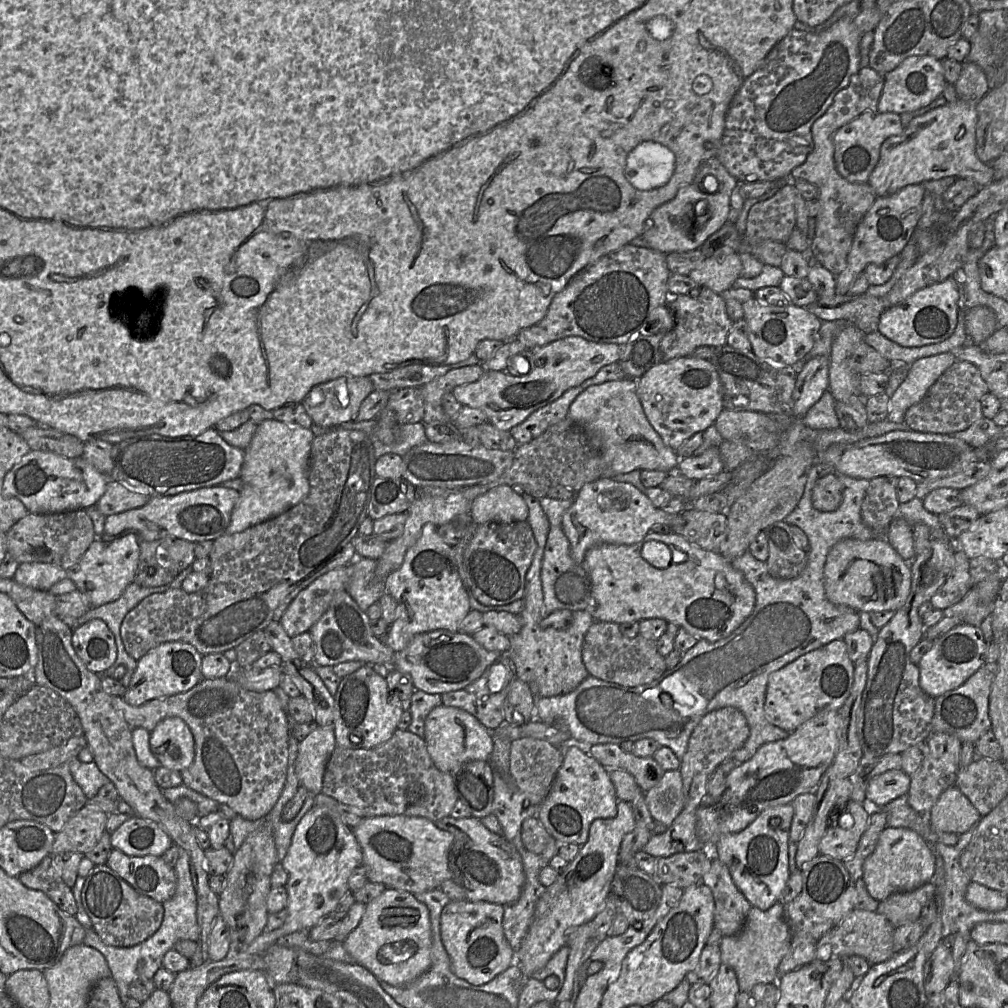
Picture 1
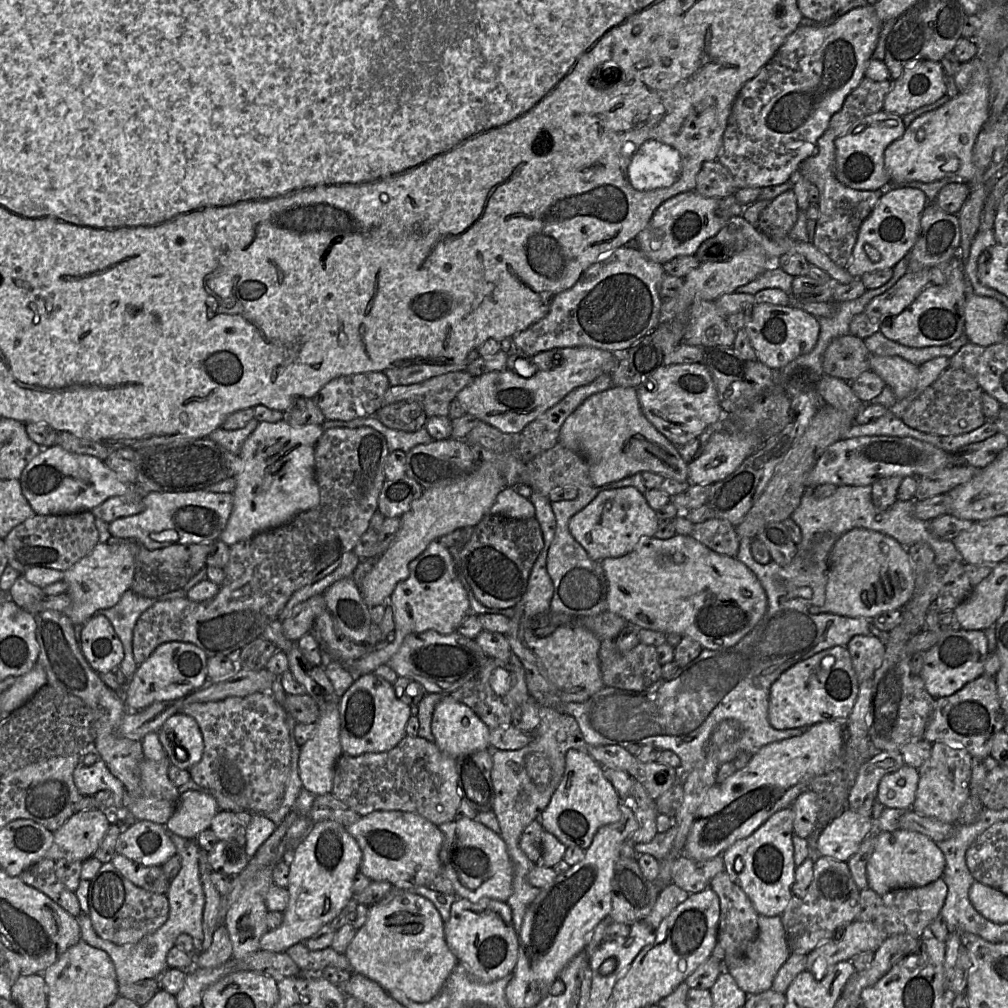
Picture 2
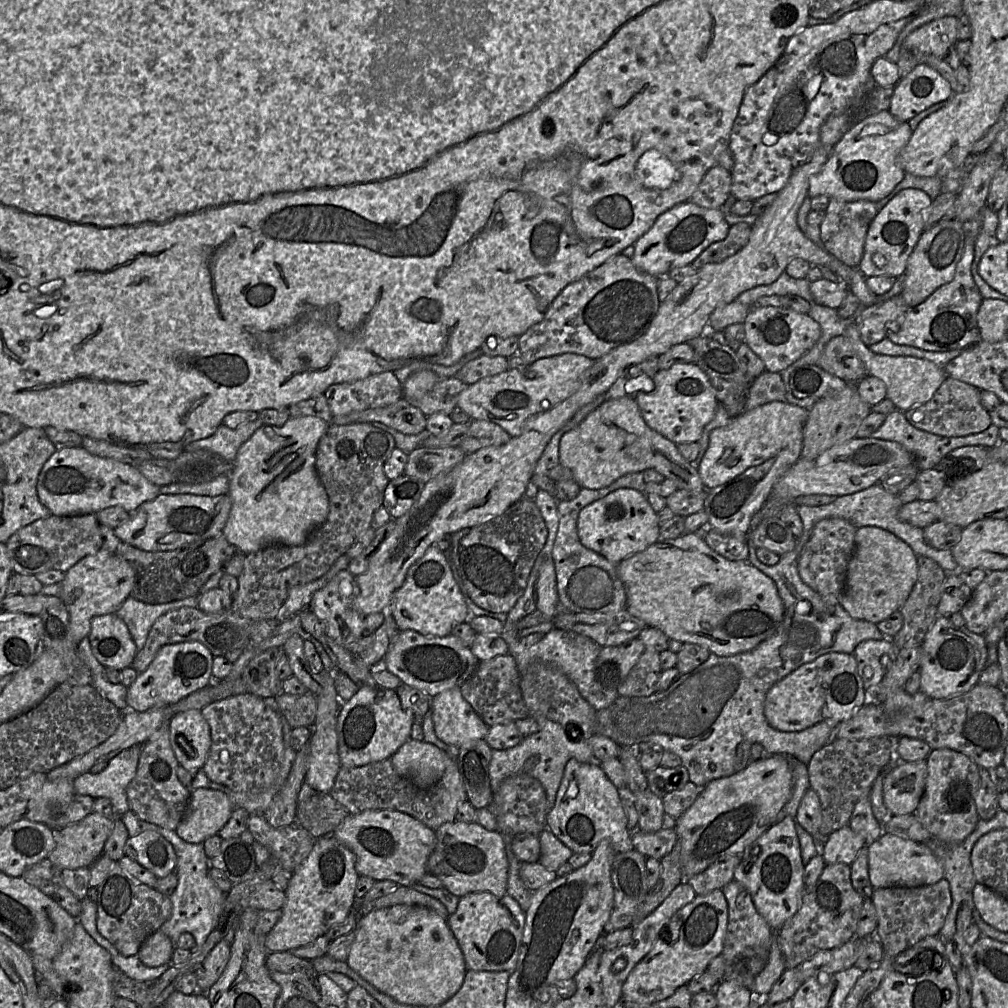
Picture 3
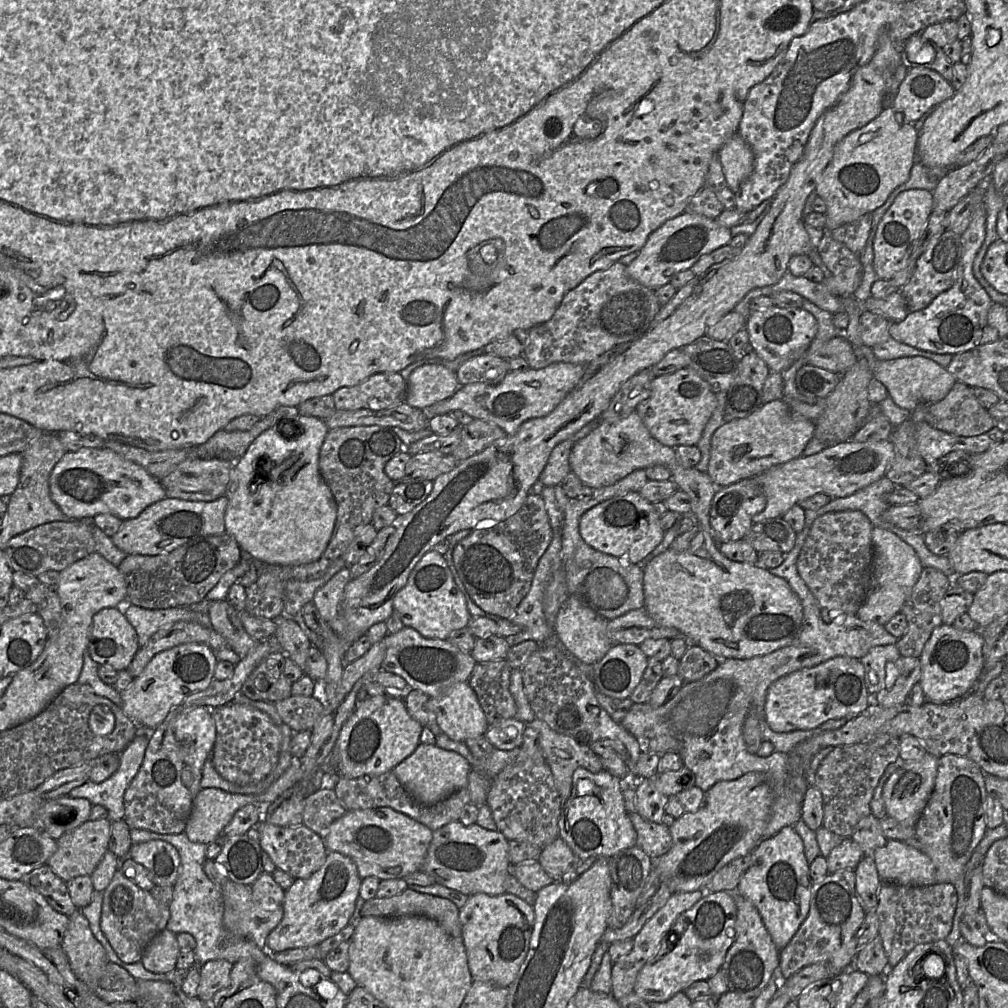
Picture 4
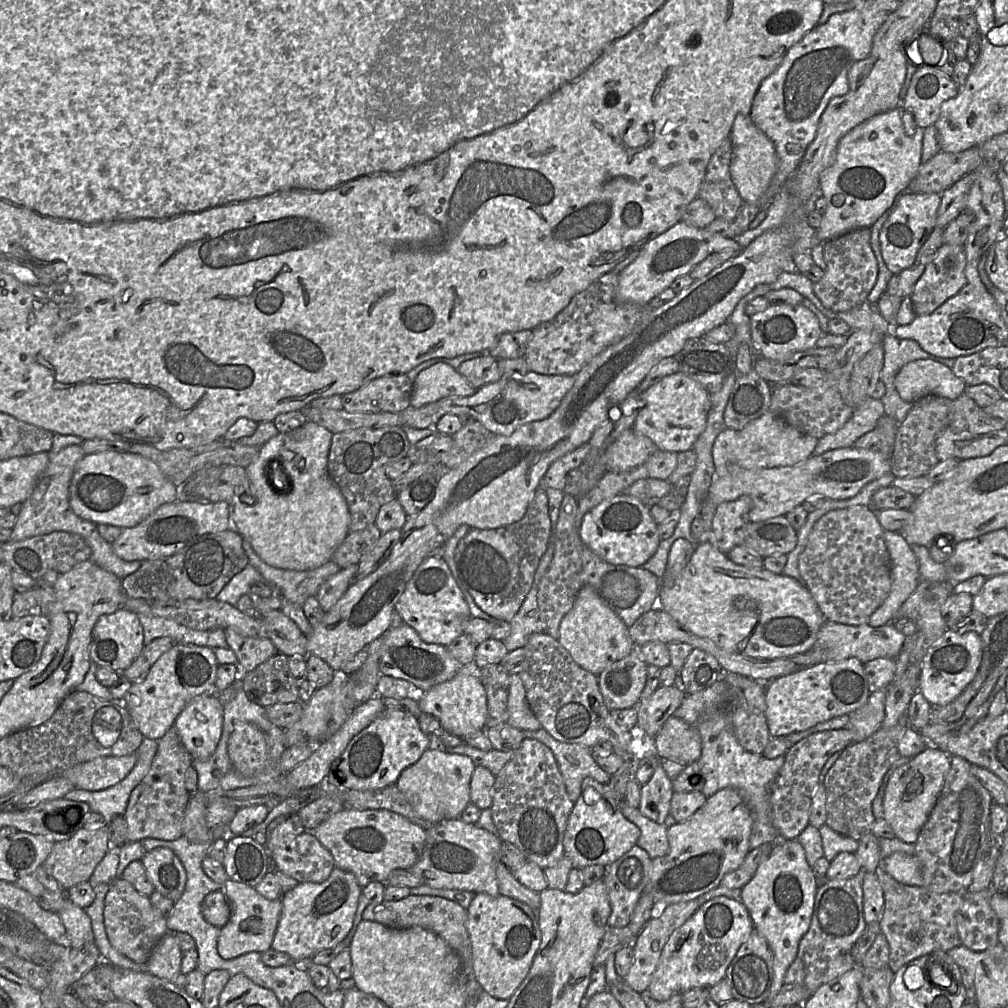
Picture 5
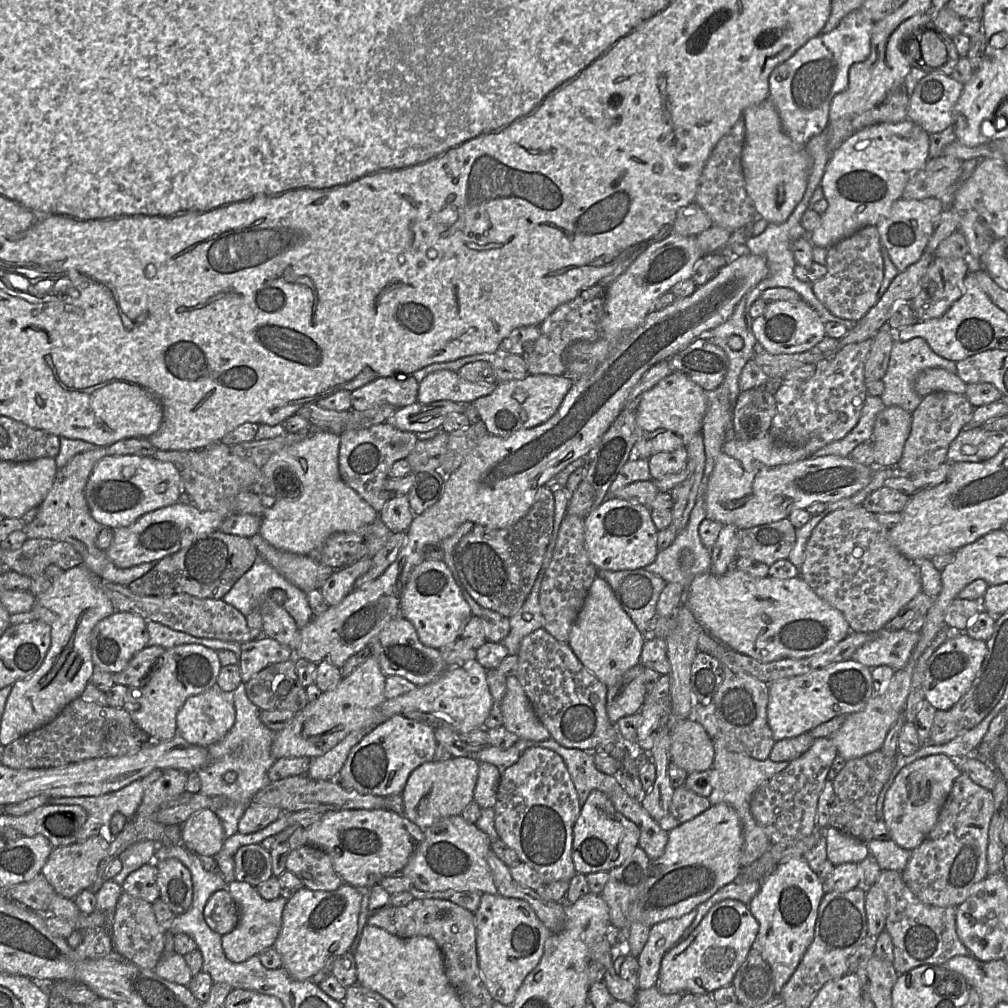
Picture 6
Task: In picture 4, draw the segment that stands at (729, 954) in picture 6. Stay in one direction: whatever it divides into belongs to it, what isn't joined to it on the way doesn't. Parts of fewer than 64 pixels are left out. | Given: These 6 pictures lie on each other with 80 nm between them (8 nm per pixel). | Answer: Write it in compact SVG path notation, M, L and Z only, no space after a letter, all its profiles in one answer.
M719 891L703 896L677 917L656 955L639 971L633 992L646 1002L664 1002L695 981L708 981L721 969L734 942L735 921L736 905L732 893Z

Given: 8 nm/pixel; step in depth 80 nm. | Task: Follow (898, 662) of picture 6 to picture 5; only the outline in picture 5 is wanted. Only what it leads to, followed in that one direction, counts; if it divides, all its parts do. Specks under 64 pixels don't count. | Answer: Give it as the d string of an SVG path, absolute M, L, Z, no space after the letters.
M825 621L818 632L814 646L809 651L824 650L826 661L856 658L864 664L877 658L896 660L906 639L907 637L895 629L892 624L873 627L868 624L854 626Z

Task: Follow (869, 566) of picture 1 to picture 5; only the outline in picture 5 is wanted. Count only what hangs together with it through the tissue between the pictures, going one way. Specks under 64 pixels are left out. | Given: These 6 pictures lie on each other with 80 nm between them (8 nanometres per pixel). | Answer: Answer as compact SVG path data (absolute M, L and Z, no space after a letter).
M899 532L883 533L890 557L890 591L883 603L871 614L868 625L877 627L892 623L902 603L914 592L920 581L918 559Z

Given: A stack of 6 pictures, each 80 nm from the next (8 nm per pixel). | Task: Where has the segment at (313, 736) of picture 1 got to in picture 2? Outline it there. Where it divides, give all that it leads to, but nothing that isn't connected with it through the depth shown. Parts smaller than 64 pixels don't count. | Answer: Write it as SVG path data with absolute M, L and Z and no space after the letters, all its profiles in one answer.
M334 703L331 706L327 706L327 708L319 710L319 717L313 736L300 747L298 771L302 787L315 795L330 793L333 786L335 765L342 754L339 703Z

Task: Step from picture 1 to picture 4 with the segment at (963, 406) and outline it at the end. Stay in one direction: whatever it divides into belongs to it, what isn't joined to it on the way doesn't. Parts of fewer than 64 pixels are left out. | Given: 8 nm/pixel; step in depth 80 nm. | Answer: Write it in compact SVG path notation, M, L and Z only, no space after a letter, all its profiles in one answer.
M958 381L942 400L927 406L925 422L935 429L964 437L978 436L995 427L993 418L977 400L973 388Z

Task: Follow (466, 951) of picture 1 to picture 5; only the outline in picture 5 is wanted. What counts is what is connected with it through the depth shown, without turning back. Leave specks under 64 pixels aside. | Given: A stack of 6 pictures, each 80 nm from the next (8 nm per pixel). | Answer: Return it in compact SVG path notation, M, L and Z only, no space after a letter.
M487 893L475 894L467 915L475 977L488 994L509 1000L529 973L540 946L541 931L537 916L524 902Z

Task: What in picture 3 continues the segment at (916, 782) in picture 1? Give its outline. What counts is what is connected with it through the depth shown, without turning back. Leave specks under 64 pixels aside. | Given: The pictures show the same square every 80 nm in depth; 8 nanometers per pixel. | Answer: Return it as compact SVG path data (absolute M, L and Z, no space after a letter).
M948 748L931 750L926 763L925 791L914 814L934 838L948 845L960 844L975 830L980 820L976 808L976 795L981 783L980 767L965 754Z

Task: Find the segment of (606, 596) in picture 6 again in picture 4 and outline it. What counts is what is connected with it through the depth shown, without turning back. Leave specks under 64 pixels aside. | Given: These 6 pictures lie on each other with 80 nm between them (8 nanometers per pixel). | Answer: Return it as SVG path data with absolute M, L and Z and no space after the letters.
M569 596L559 609L554 633L576 658L595 665L613 646L607 635L608 621Z

